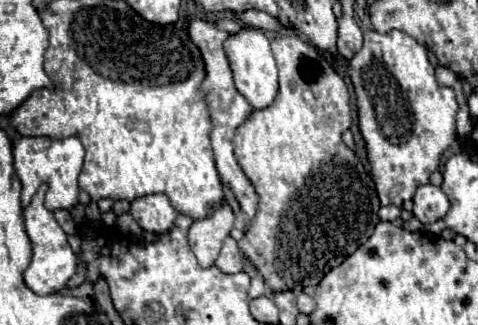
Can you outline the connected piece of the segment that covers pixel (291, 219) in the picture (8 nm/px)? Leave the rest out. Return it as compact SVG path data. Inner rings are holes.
M298 35L276 37L272 41L272 53L276 57L280 77L278 95L272 105L254 109L234 135L236 159L260 195L258 213L238 245L272 291L292 289L294 293L300 293L302 287L318 285L330 269L340 265L368 241L380 221L380 201L376 187L372 191L372 177L364 163L356 159L356 153L342 141L342 133L352 125L350 95L342 77L320 51L302 41ZM306 91L312 93L312 103L304 99Z

